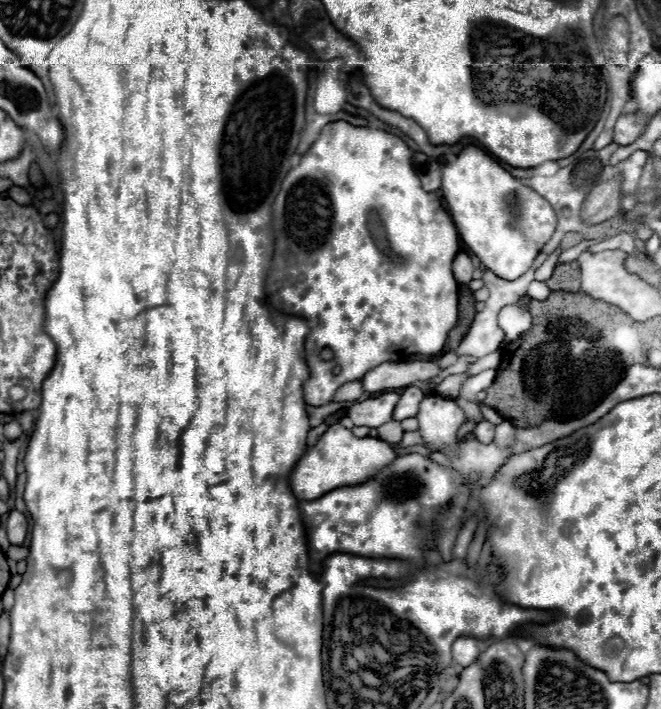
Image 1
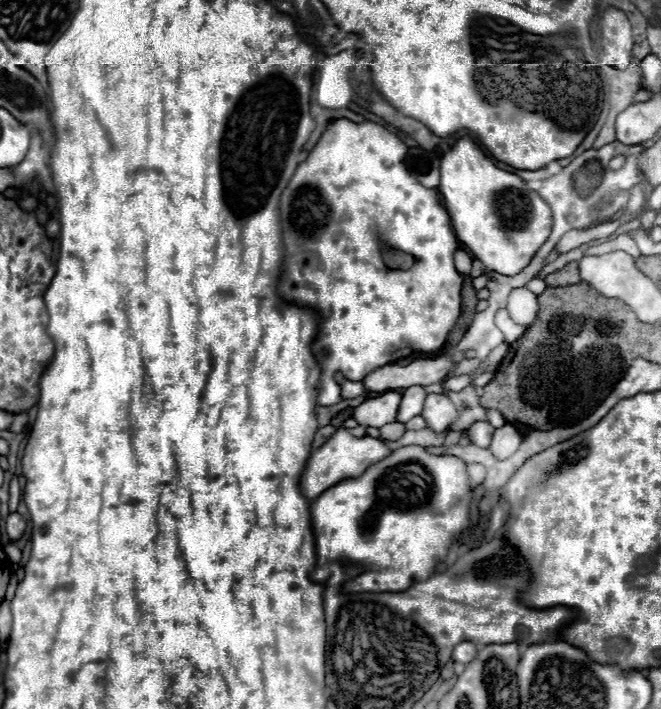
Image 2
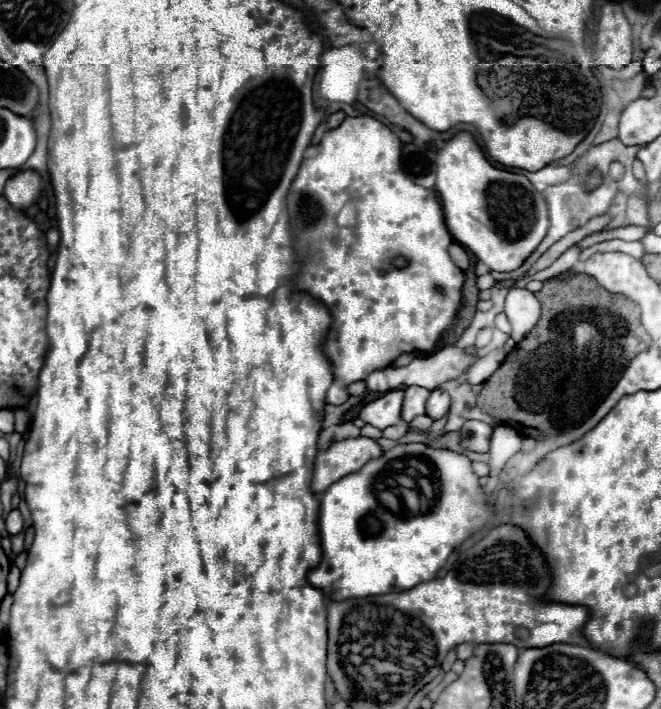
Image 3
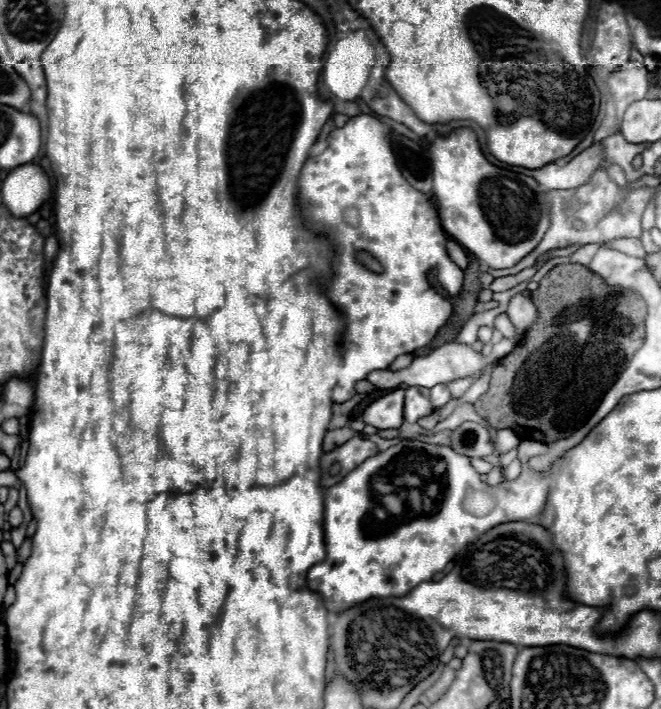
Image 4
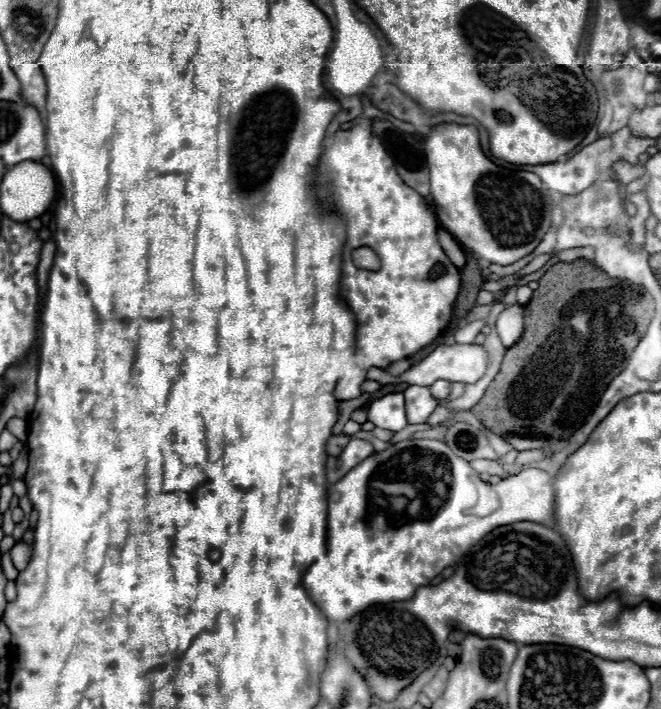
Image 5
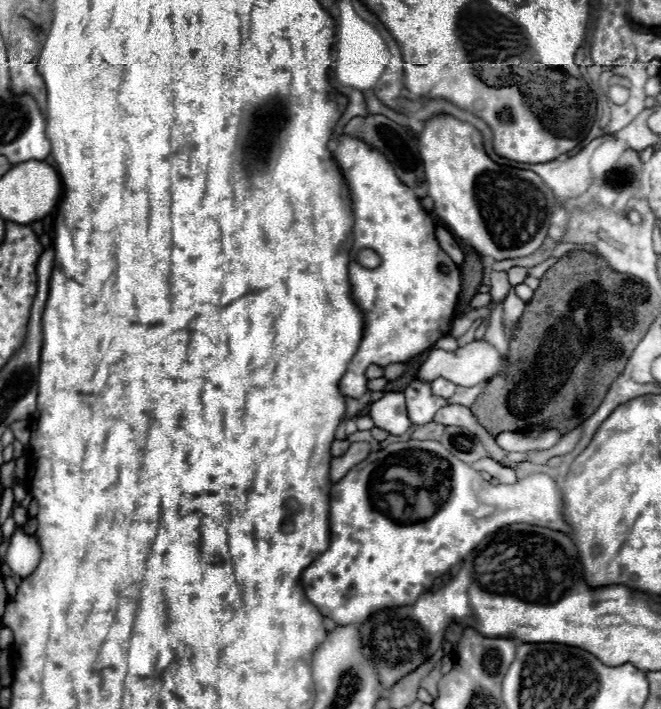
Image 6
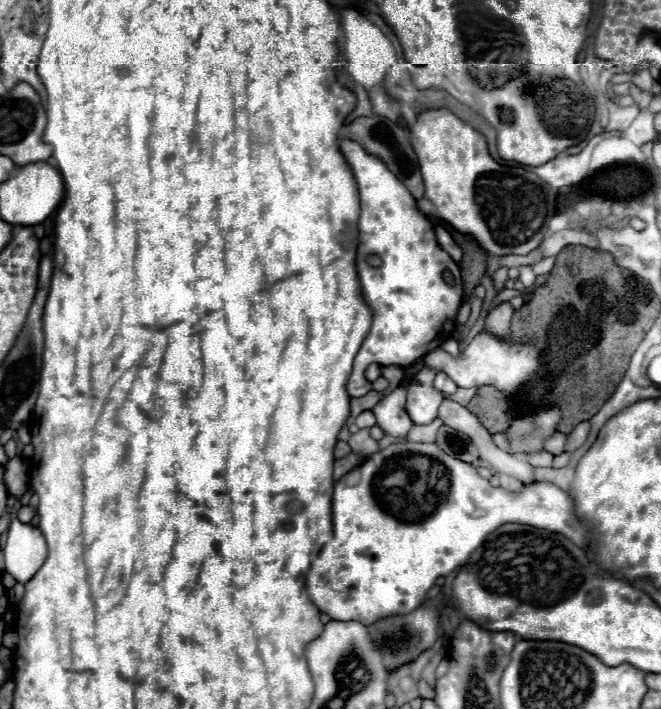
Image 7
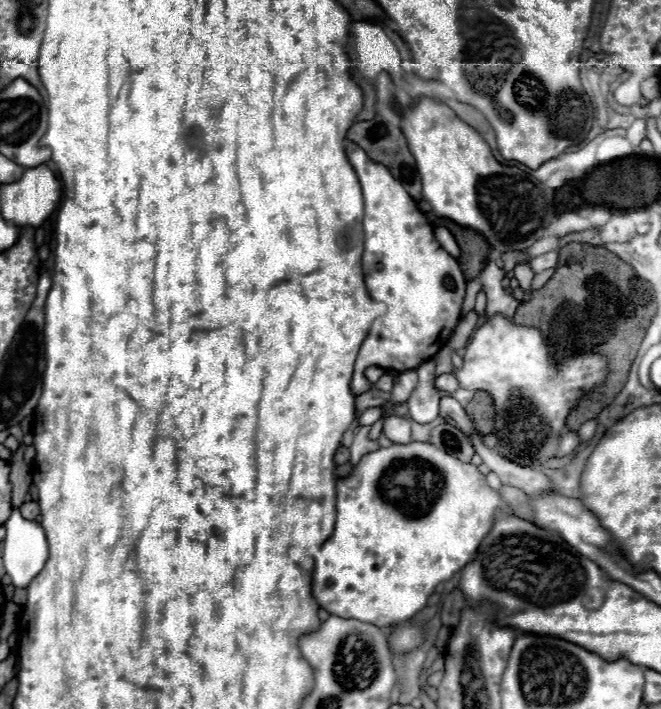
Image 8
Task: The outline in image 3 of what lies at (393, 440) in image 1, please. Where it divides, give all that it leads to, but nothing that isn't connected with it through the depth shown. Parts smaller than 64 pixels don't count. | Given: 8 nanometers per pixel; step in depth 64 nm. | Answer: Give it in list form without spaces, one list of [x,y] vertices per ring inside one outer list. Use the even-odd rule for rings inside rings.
[[[400,422],[400,424],[396,424],[396,426],[384,428],[384,430],[382,430],[382,436],[384,436],[384,438],[390,438],[390,440],[398,440],[398,438],[402,438],[406,432],[408,432],[408,424],[406,424],[406,422]]]

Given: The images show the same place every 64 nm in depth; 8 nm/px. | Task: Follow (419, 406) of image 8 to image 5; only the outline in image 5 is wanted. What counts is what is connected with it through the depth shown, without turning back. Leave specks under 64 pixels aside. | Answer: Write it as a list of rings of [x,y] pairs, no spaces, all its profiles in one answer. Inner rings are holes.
[[[406,388],[406,420],[408,424],[424,424],[426,418],[442,404],[432,398],[430,388]]]

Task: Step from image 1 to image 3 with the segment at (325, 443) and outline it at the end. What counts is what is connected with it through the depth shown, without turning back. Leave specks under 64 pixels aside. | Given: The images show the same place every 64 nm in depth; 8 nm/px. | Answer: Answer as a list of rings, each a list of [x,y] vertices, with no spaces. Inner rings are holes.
[[[344,438],[332,442],[326,450],[320,450],[314,460],[314,472],[310,488],[314,494],[322,494],[328,486],[340,478],[358,472],[366,462],[380,458],[384,450],[372,438]]]

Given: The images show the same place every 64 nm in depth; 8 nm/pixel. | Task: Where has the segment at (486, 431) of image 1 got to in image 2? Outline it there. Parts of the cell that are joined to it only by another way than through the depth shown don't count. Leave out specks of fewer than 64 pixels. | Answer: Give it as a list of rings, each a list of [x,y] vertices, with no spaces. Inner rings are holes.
[[[474,422],[468,430],[466,430],[468,438],[472,444],[480,446],[480,448],[488,448],[490,442],[492,442],[492,434],[494,434],[494,428],[488,424],[488,422]]]

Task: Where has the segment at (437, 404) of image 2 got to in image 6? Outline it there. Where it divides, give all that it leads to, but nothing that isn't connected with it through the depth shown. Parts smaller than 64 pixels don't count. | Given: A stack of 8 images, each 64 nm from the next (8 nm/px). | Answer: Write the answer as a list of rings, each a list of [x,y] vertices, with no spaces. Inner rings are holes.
[[[440,378],[440,380],[434,380],[432,382],[432,394],[434,396],[442,396],[442,398],[450,398],[452,394],[456,392],[456,384]]]

